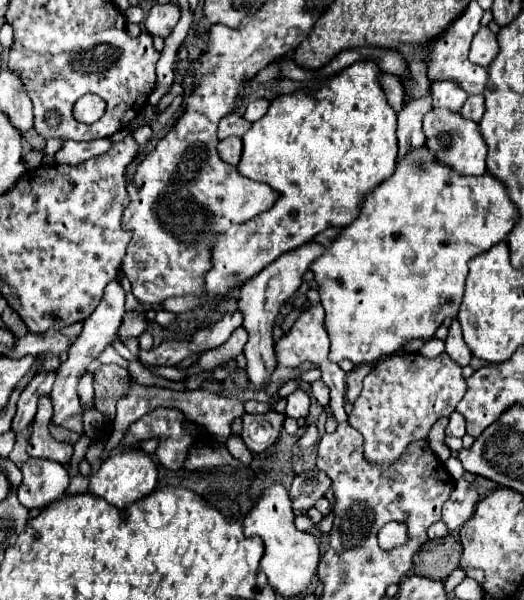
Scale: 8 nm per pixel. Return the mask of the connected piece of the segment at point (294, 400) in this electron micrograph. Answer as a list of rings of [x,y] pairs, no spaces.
[[[294,390],[294,392],[288,396],[286,416],[292,416],[292,418],[308,416],[308,408],[310,408],[310,396],[308,396],[304,390]]]

